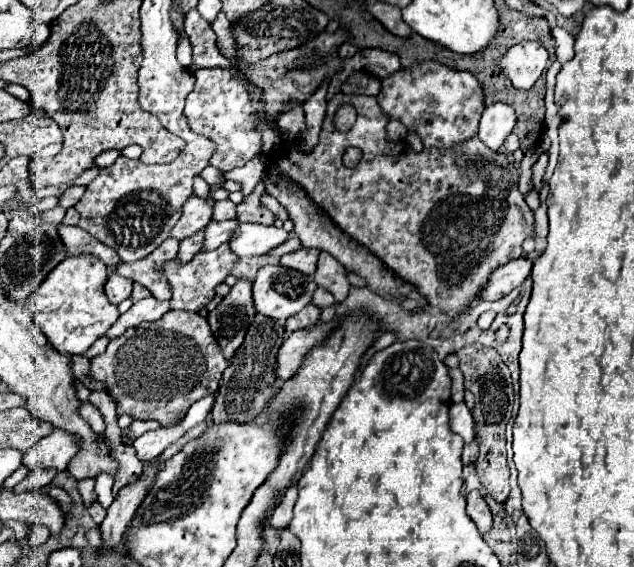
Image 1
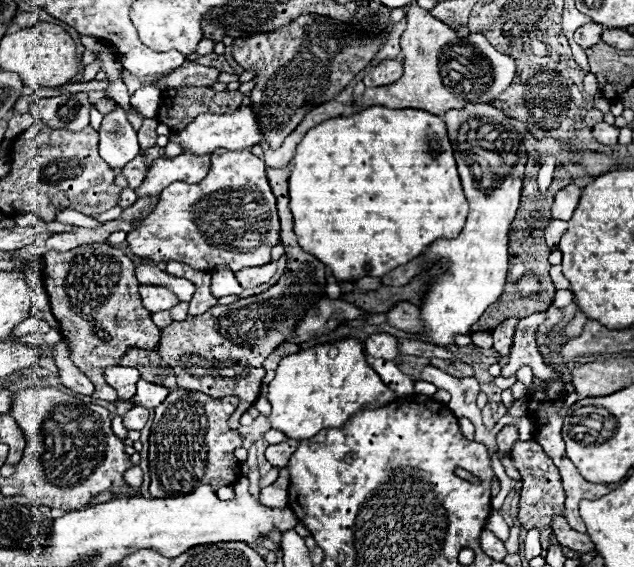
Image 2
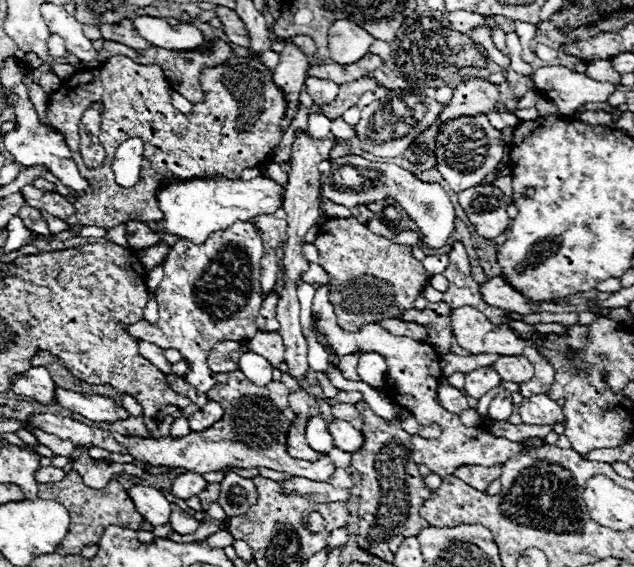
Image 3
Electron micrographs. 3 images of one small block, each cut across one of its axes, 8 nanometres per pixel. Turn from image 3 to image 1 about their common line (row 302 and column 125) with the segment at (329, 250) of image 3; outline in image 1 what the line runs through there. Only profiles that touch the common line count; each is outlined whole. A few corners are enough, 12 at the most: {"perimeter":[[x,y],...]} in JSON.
{"perimeter":[[170,310],[90,362],[118,416],[172,426],[218,390],[208,320]]}

